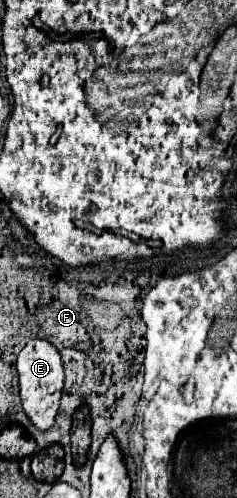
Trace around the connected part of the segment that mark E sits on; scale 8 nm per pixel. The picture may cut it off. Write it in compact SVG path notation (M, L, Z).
M45 339L29 341L17 357L17 373L19 373L19 391L21 405L29 421L37 431L49 431L55 425L57 409L61 407L61 391L63 391L63 361L59 351Z

